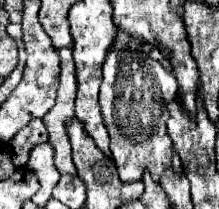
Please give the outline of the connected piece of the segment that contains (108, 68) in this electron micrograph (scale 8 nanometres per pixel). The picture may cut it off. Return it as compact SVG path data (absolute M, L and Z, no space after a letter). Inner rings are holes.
M117 32L115 44L103 64L101 84L101 112L111 136L111 154L119 172L121 182L137 182L143 172L149 172L155 182L161 180L163 172L171 168L175 174L183 174L179 156L175 156L171 138L167 134L167 102L177 94L177 80L167 72L161 62L141 56L137 52L139 40Z

